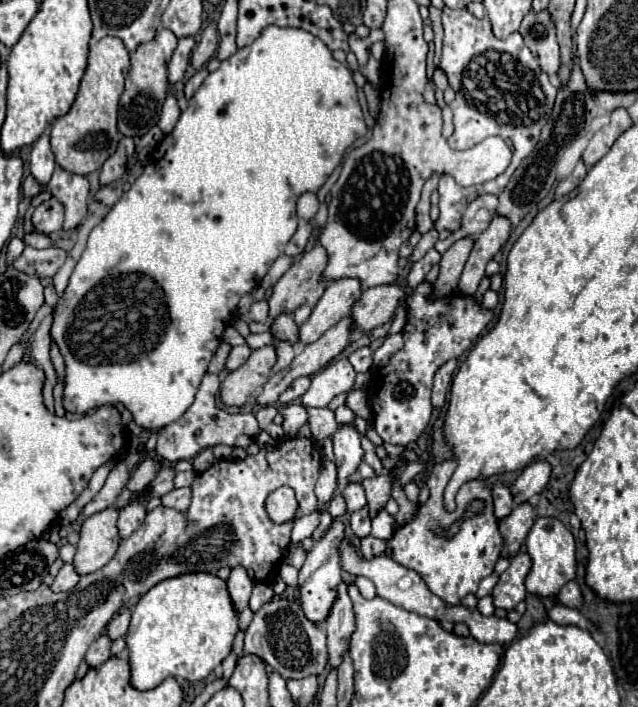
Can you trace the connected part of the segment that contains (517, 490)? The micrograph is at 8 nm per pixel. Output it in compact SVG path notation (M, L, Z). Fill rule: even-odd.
M534 461L530 463L520 477L514 481L514 485L510 487L512 495L514 495L514 503L526 503L532 495L540 493L546 483L550 479L550 465L546 461Z

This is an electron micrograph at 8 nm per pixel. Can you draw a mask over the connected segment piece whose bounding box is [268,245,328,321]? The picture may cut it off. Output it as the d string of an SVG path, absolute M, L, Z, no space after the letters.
M314 245L312 251L304 253L300 261L294 263L274 285L268 299L268 319L274 321L282 311L292 313L300 305L314 307L326 289L326 283L322 281L326 263L328 257L322 245Z

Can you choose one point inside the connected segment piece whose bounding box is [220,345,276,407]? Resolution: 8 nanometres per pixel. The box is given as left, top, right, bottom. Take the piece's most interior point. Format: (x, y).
(246, 380)

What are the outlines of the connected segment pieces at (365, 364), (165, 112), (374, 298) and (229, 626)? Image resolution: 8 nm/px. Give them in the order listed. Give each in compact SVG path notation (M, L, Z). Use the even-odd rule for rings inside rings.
M370 347L356 349L348 359L350 359L352 367L356 369L356 373L366 373L372 367L372 349Z
M168 91L166 101L164 101L164 109L162 109L162 115L160 115L160 121L158 121L158 127L162 129L162 133L170 133L174 129L178 117L180 117L180 109L178 109L176 97L174 97L172 91Z
M396 285L370 287L370 291L364 291L350 313L352 331L372 331L374 327L388 323L402 297L404 291Z
M186 573L152 587L132 609L126 633L130 685L138 691L158 687L166 677L202 681L232 651L238 615L226 583L210 573Z

